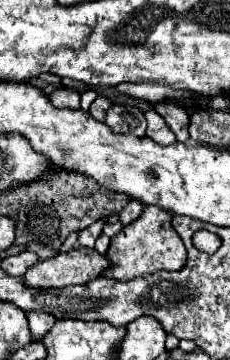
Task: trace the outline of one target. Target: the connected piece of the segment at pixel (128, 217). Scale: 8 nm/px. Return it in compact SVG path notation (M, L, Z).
M130 200L130 202L126 204L126 208L120 212L120 222L122 222L124 226L130 224L130 222L134 222L134 220L142 214L142 210L144 210L144 204L142 204L142 202Z

